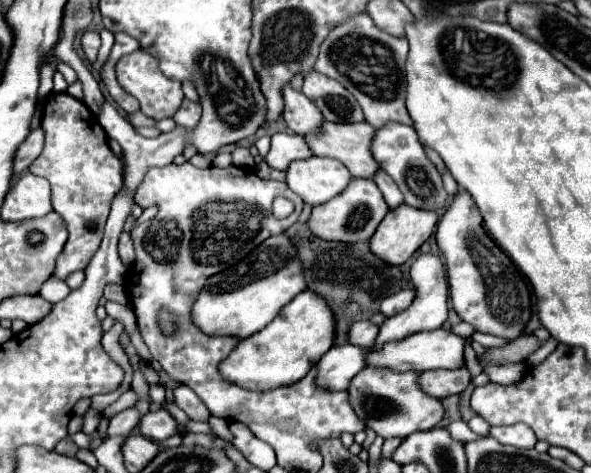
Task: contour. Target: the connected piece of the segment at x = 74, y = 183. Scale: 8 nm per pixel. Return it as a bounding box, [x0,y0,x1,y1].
[30,93,123,281]

